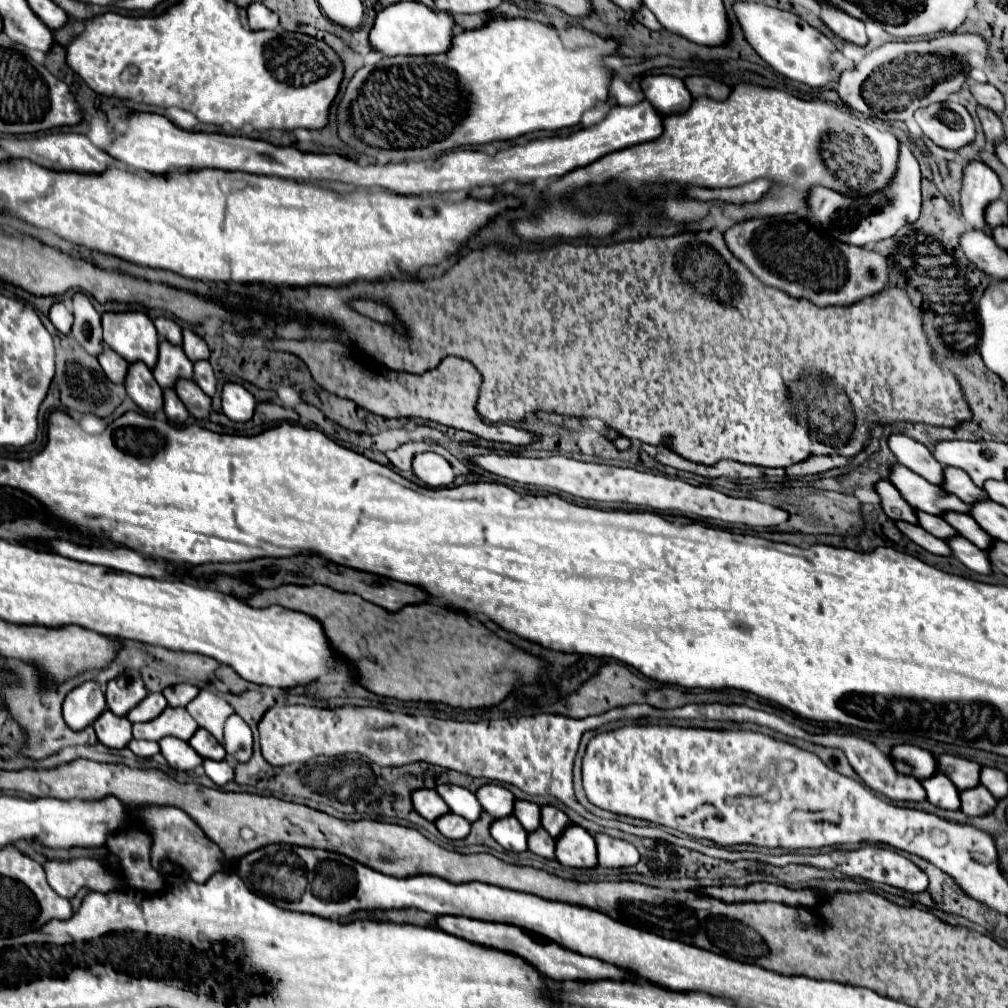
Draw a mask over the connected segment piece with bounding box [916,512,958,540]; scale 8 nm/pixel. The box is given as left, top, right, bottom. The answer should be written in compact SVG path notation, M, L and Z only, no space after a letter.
M916 512L918 514L918 520L920 520L920 526L924 530L928 530L930 534L938 536L940 540L950 540L952 536L958 536L958 532L940 516L932 516L932 514L926 514L926 512Z

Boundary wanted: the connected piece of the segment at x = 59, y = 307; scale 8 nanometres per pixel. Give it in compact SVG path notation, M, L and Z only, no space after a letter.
M54 304L52 310L50 310L50 322L54 324L54 328L62 334L70 334L70 328L72 328L72 314L66 310L64 304Z

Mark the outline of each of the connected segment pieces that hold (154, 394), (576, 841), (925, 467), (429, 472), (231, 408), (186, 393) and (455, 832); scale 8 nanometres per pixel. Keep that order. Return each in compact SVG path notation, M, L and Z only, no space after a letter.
M142 362L130 364L124 386L128 396L134 400L134 404L146 414L154 414L162 410L162 388L156 384L146 364Z
M570 824L556 840L556 858L570 868L594 868L598 864L594 838L584 828Z
M892 434L888 438L888 444L900 464L904 464L906 468L920 474L922 478L926 478L932 484L938 484L938 486L944 484L944 472L942 472L944 468L924 444L912 440L904 434Z
M434 452L416 454L412 460L412 472L416 474L418 480L422 480L426 486L432 486L432 488L450 486L452 480L456 478L456 472L452 470L452 466Z
M228 382L222 390L222 412L234 422L248 422L254 416L256 398L242 386Z
M178 380L174 386L176 394L180 396L180 400L184 402L184 406L188 408L188 412L194 418L206 418L210 412L210 398L204 396L204 392L200 392L200 388L196 388L196 384L192 380Z
M452 812L446 816L440 816L434 824L440 830L440 834L444 834L450 840L464 840L470 834L470 822Z

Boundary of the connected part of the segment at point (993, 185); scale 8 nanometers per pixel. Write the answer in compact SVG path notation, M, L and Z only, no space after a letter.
M970 162L964 168L964 180L960 190L962 218L974 230L990 234L990 226L984 220L984 208L992 202L992 196L1002 192L998 176L984 162Z

